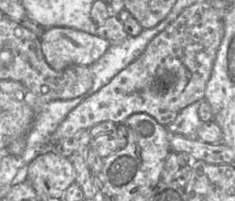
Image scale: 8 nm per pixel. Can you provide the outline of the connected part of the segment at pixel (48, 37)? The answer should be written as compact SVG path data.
M50 27L40 35L41 51L47 64L56 71L71 65L90 66L111 43L97 35L68 27Z

